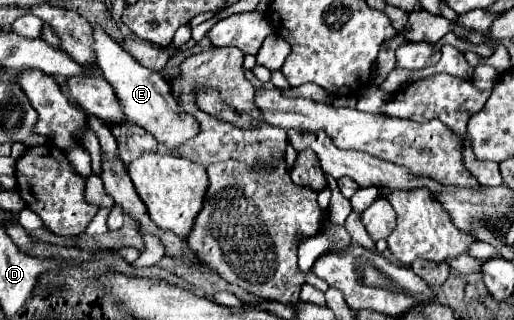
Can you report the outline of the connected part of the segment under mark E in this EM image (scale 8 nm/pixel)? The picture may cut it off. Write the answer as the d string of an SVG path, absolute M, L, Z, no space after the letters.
M102 25L90 27L98 67L102 71L102 77L112 85L120 101L120 109L122 113L126 113L126 119L152 133L168 151L180 147L186 139L194 137L198 133L198 121L178 107L178 103L170 95L170 85L164 81L164 77L154 73L152 69L142 67L130 53L126 53L126 49L122 49L122 45L116 39L112 39L106 33Z

